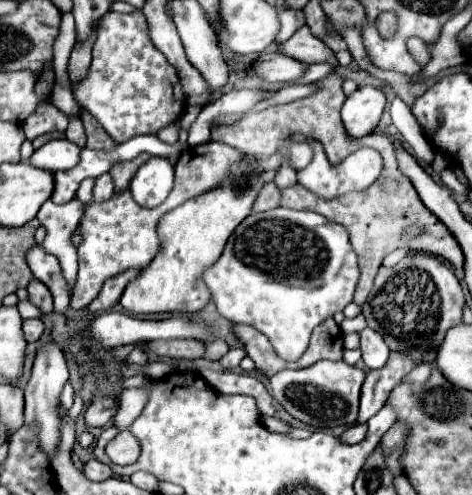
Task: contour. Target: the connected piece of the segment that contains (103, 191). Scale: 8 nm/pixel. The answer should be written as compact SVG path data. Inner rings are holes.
M105 173L105 175L101 175L101 177L95 181L95 187L93 187L93 201L91 201L91 203L107 201L111 195L113 195L111 175L109 175L109 173Z

